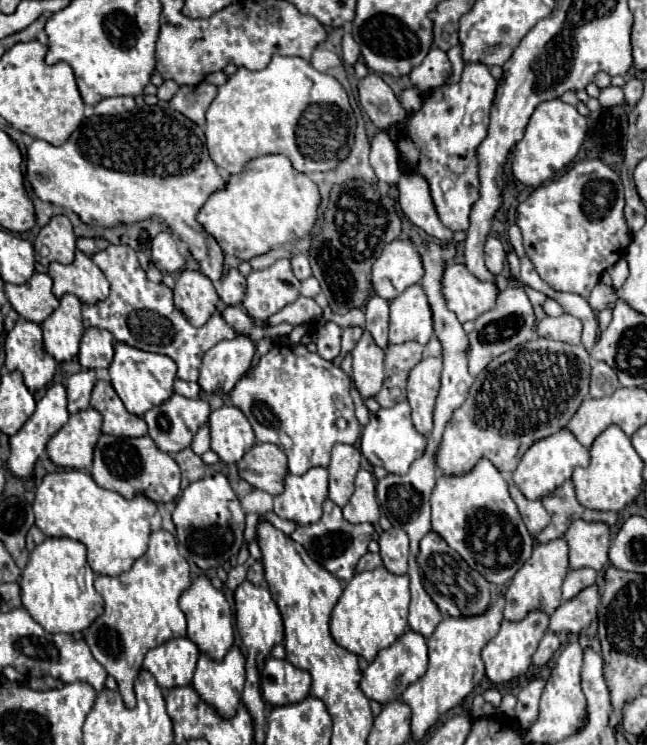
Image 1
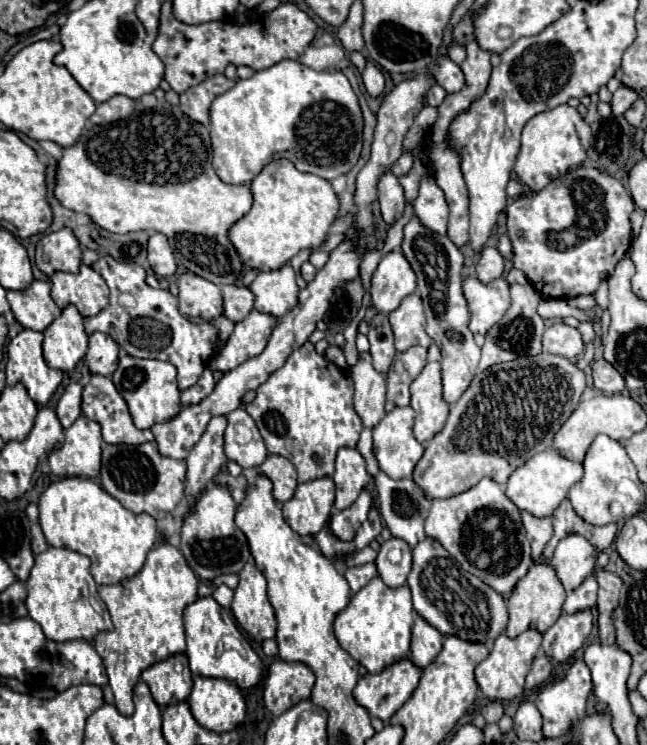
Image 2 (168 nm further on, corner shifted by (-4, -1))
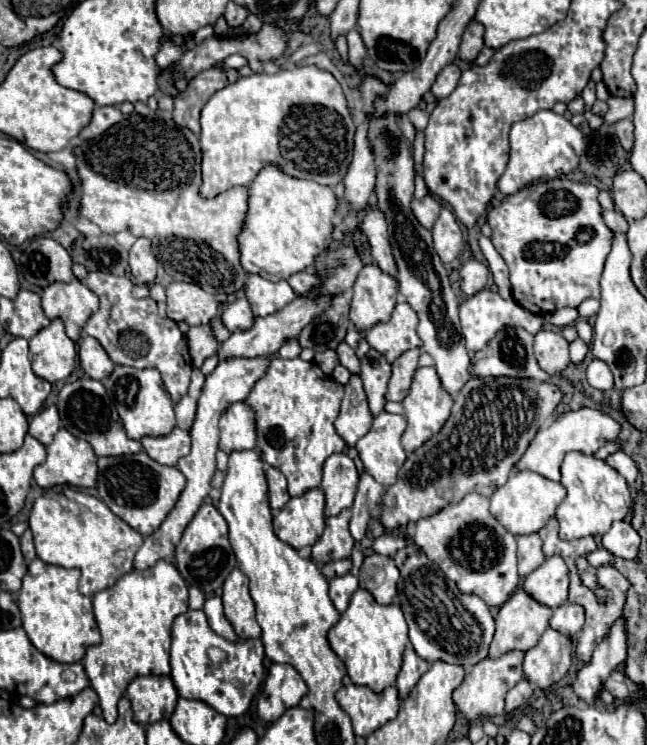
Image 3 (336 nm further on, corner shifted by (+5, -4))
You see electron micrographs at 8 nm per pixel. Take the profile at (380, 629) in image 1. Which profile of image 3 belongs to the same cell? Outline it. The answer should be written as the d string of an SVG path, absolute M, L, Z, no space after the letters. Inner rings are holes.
M358 589L340 621L328 631L328 641L334 653L344 661L348 677L354 685L366 685L374 693L382 693L396 683L402 667L402 653L408 645L408 625L400 605L378 605L366 589Z

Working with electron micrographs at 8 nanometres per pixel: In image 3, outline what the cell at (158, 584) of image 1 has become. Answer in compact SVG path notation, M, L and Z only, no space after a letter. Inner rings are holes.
M158 561L154 567L144 571L130 571L118 579L118 583L106 591L94 595L94 619L102 633L102 643L86 651L82 665L90 679L90 685L100 697L102 715L108 723L116 721L116 705L124 695L128 683L140 675L170 675L170 629L172 621L188 611L188 587L180 577L178 569L168 561Z

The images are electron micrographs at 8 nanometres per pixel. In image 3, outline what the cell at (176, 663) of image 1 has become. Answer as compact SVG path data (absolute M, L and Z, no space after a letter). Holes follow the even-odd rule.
M156 675L136 677L126 689L126 697L130 699L134 719L140 725L170 719L178 701L172 679Z

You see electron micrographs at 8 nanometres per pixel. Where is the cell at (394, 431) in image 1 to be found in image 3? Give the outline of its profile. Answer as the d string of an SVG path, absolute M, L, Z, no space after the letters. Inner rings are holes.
M384 411L374 417L370 431L356 443L366 471L384 487L396 483L396 473L404 465L406 453L400 445L404 431L406 419Z

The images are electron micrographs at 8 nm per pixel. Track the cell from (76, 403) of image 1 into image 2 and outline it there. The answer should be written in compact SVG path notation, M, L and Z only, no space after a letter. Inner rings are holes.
M71 382L65 388L65 394L57 404L57 414L63 428L69 428L81 416L81 392L83 392L83 386L79 382Z

